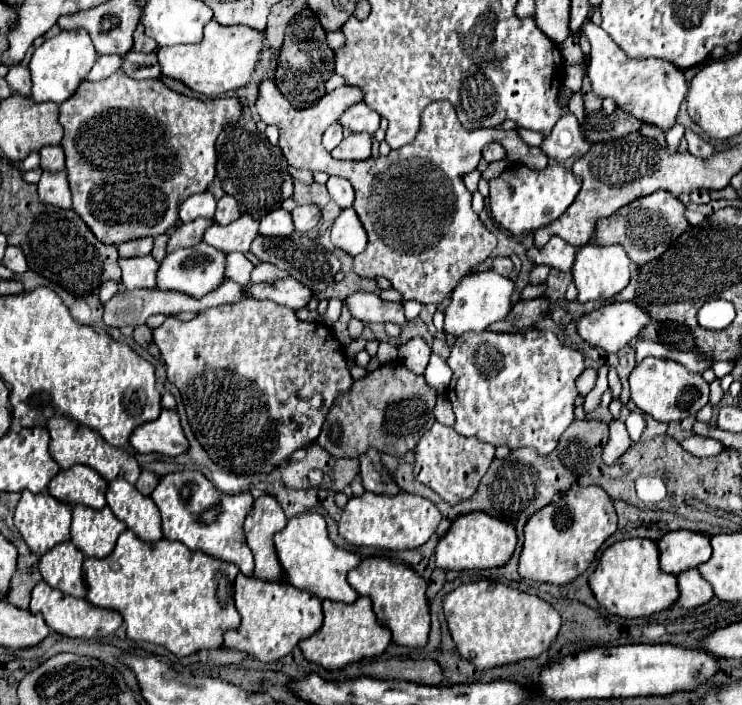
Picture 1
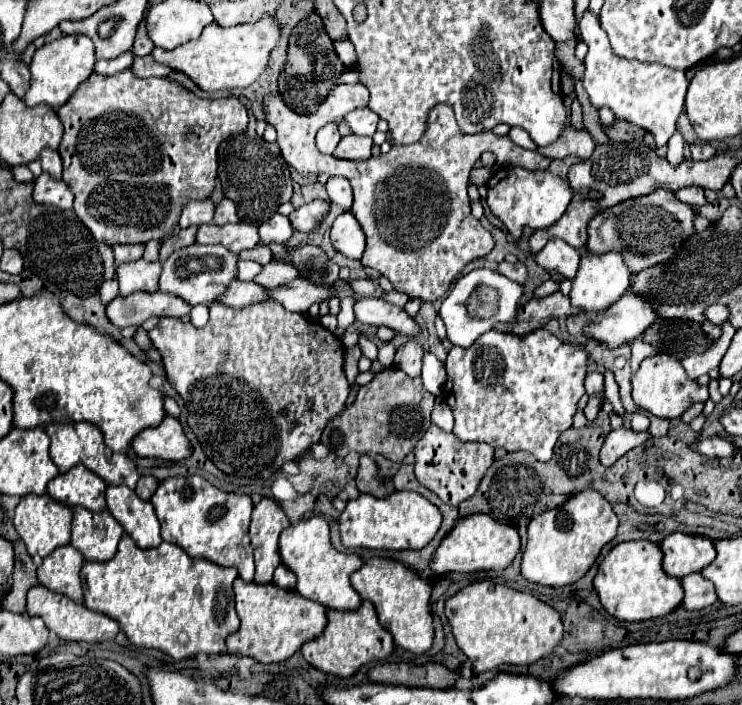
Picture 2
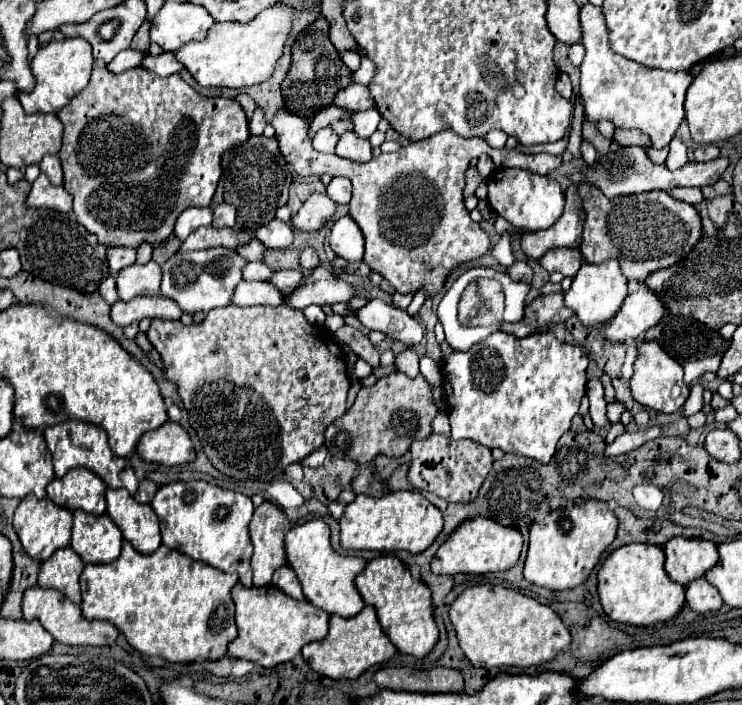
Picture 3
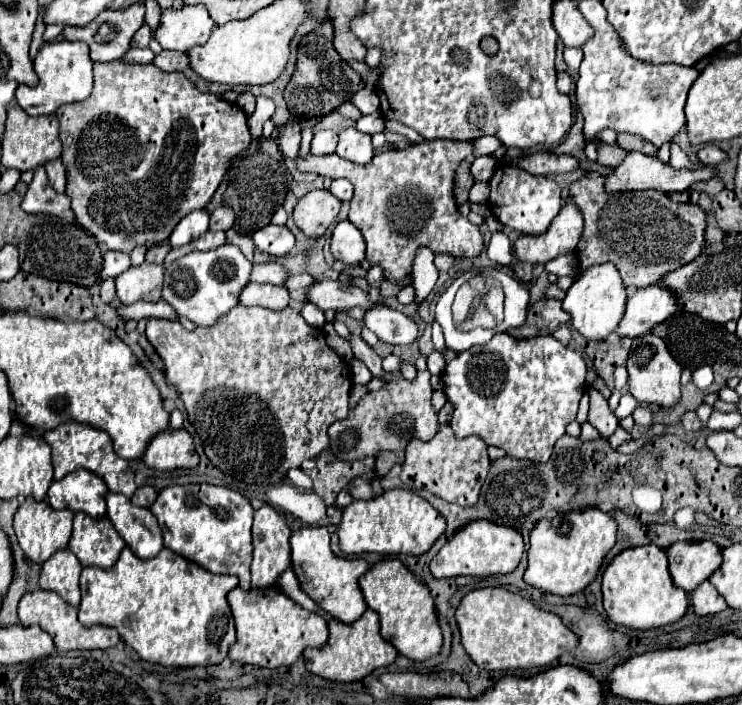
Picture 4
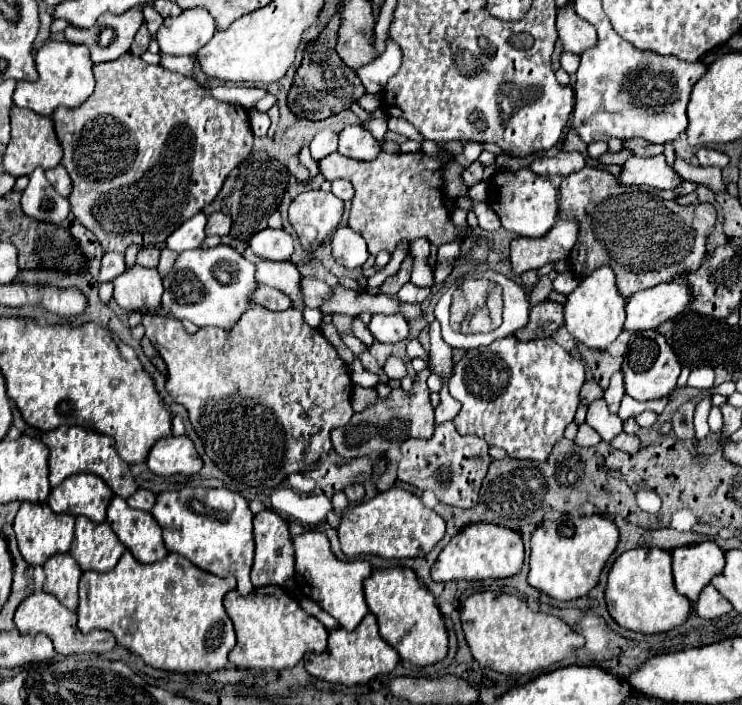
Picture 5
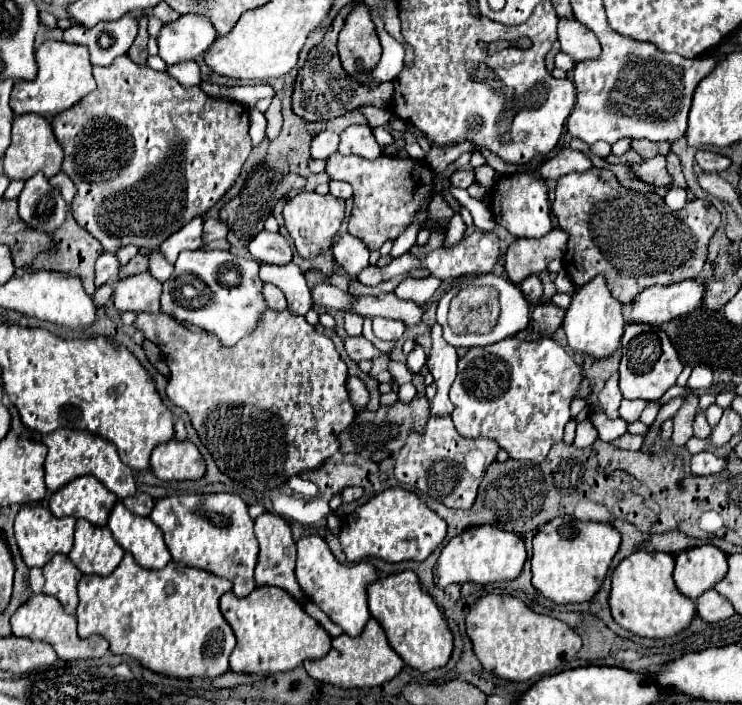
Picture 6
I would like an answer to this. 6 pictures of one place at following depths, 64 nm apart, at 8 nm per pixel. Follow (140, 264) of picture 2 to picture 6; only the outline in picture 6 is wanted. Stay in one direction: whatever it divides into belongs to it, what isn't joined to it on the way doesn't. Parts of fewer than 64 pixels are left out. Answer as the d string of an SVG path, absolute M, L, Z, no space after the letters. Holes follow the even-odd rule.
M148 272L128 276L124 280L116 282L114 288L114 306L122 310L132 312L148 312L158 314L160 312L160 292L162 284L152 278Z

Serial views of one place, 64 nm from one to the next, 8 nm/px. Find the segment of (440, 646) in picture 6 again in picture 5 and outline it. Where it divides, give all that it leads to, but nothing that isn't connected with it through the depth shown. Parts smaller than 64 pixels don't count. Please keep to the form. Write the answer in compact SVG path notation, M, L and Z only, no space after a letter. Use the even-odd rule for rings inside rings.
M410 568L378 570L364 580L364 594L370 612L378 618L382 638L396 648L402 660L416 666L430 666L448 654L448 630L434 602L434 596L424 588Z

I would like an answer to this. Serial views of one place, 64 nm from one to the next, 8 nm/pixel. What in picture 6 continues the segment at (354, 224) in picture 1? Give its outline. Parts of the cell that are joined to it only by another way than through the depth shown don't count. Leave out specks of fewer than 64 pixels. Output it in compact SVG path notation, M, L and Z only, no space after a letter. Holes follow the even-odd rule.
M344 234L340 240L334 242L334 260L352 276L356 278L368 266L370 252L366 246L350 234Z

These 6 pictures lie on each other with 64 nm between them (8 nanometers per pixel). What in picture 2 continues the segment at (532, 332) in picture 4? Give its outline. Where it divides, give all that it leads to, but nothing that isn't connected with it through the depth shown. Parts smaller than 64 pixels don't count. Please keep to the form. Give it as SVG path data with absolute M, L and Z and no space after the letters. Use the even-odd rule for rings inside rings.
M554 292L544 298L532 298L524 306L520 306L520 312L514 320L504 324L506 332L526 336L534 330L544 328L552 318L568 318L572 314L578 314L580 310L574 308L562 292Z

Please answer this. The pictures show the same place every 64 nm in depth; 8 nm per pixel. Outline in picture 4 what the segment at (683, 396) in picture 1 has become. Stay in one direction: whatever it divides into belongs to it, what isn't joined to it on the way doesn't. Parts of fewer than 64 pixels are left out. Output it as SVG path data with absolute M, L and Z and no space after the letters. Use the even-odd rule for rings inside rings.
M648 332L644 336L638 336L632 340L632 350L626 360L628 368L628 392L640 402L640 404L660 404L664 408L672 406L680 398L680 364L672 358L668 352L664 340L660 340L656 334Z

